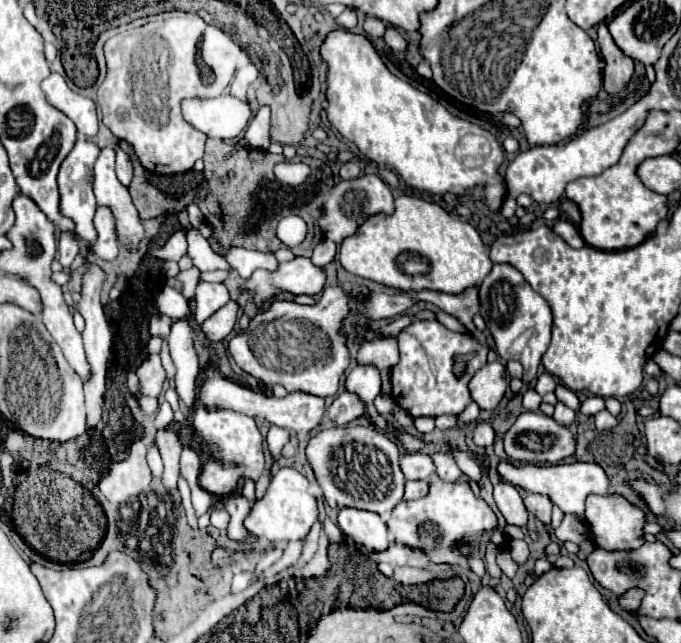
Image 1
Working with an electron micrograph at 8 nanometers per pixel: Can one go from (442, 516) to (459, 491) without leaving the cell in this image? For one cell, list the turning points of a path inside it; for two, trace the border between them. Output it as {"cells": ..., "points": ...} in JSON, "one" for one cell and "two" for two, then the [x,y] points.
{"cells":"one","points":[[445,502]]}

